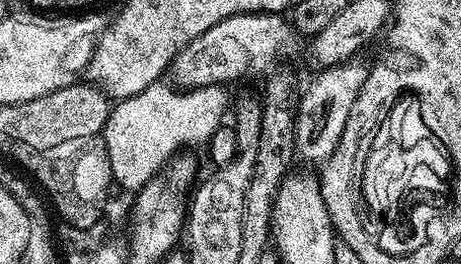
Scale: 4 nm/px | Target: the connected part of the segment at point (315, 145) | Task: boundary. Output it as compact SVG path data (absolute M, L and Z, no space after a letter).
M350 60L339 66L326 66L320 73L309 87L304 87L297 109L297 154L309 162L324 164L335 152L343 128L349 126L351 108L365 86L369 66L361 60Z

